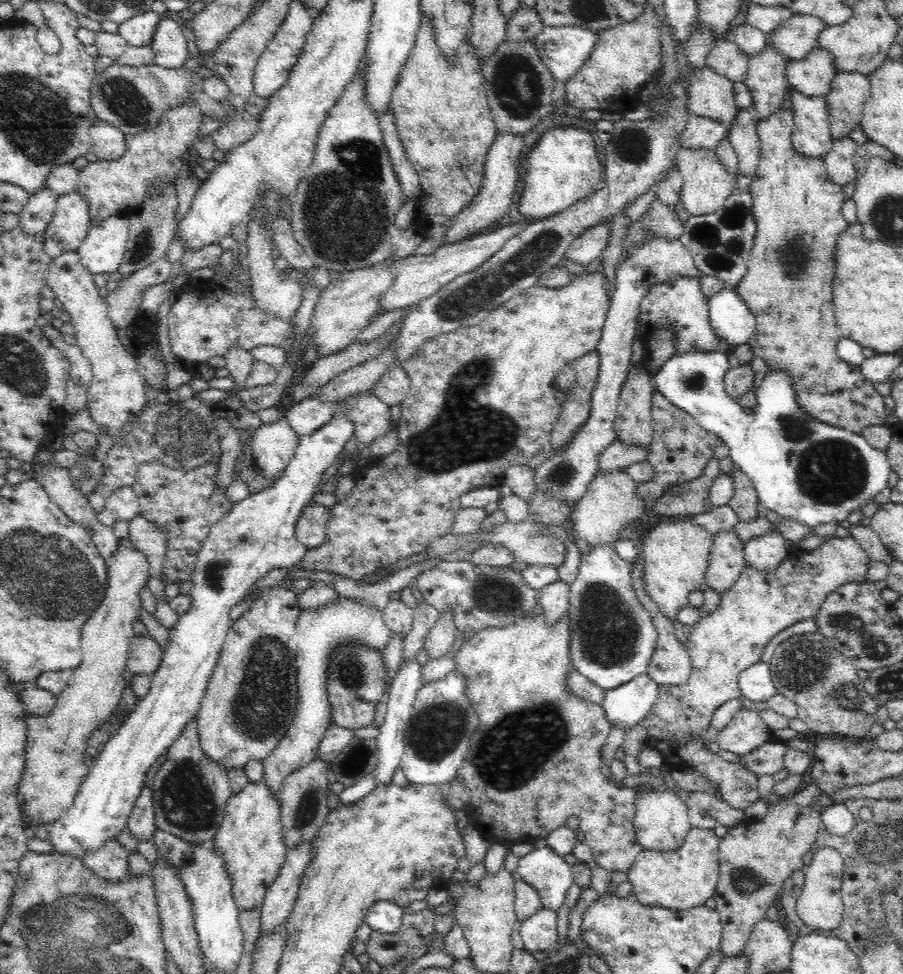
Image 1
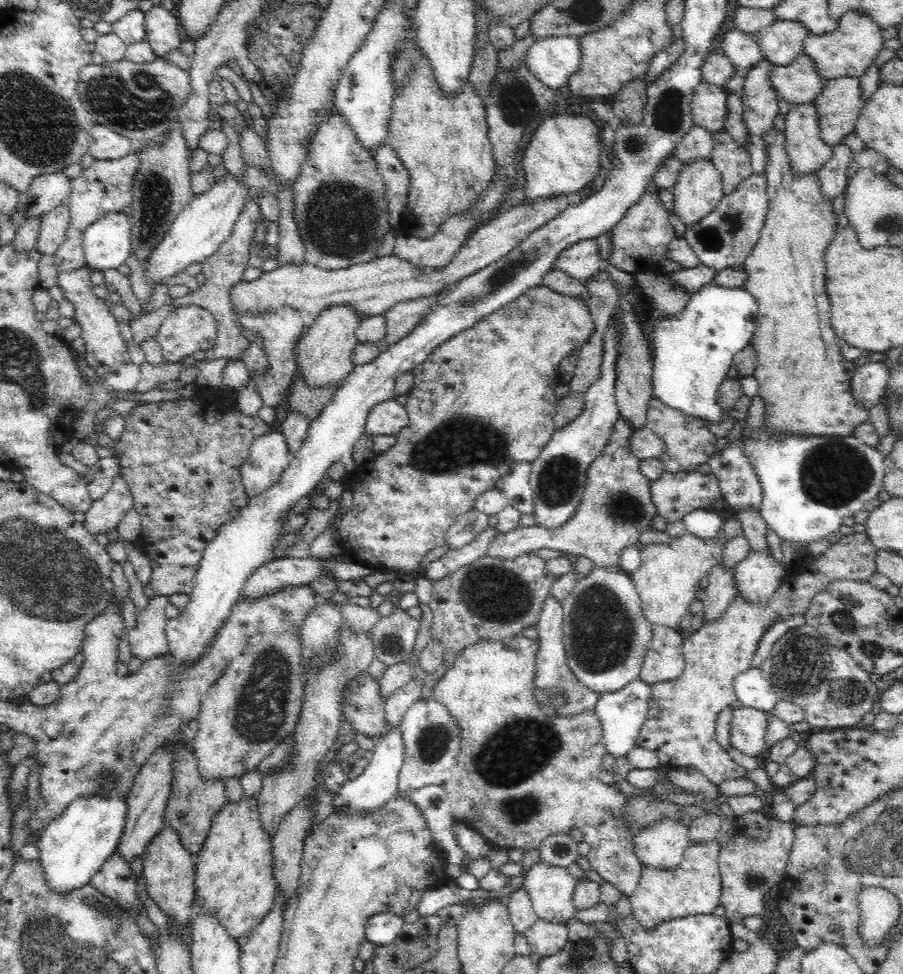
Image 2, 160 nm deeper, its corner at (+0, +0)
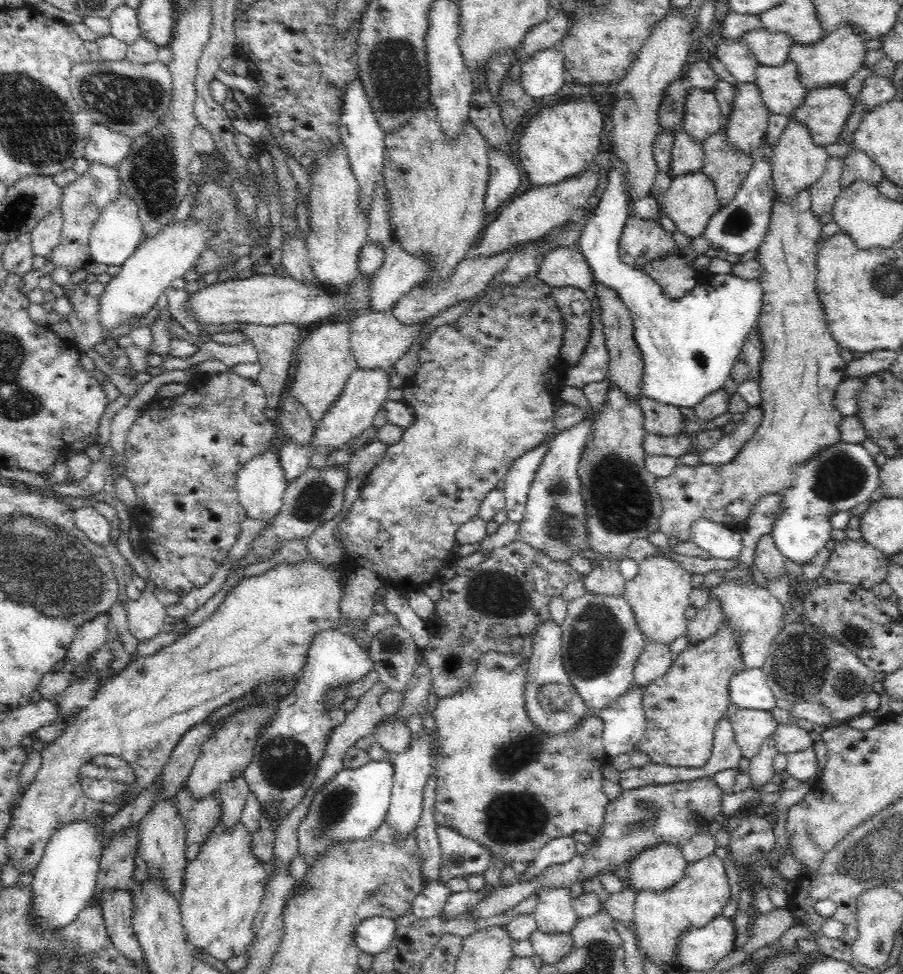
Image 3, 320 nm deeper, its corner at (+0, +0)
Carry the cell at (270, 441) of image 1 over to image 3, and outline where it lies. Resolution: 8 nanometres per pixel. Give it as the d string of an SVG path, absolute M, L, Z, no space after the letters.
M272 449L248 461L238 471L235 484L238 502L242 505L246 517L265 522L272 518L282 506L287 483L276 450Z

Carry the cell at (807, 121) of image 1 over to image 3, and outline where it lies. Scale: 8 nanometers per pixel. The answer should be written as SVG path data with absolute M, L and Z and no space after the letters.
M789 120L784 132L781 132L778 142L772 148L771 156L772 200L789 203L802 189L808 190L825 171L829 159L826 149L812 143L810 131L800 120Z

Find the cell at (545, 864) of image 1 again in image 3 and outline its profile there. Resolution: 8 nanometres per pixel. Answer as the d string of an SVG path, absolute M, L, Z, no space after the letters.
M568 887L540 888L533 910L537 928L544 933L570 933L578 922Z

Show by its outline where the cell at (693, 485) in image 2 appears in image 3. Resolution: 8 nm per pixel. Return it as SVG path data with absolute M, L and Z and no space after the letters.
M802 189L789 203L773 201L768 232L760 247L751 255L764 267L764 272L758 279L763 289L763 306L756 325L763 344L759 376L763 417L757 431L730 462L720 466L702 463L696 466L678 464L670 476L657 479L655 487L663 506L658 530L668 539L674 537L682 542L692 542L692 524L698 519L722 524L732 531L745 529L746 521L758 500L766 495L779 495L784 489L792 487L798 465L811 461L820 451L841 440L838 424L843 416L832 404L835 391L846 380L846 361L838 353L841 346L832 338L822 304L816 298L815 261L819 248L816 240L820 236L821 228L818 217L810 208L808 190Z

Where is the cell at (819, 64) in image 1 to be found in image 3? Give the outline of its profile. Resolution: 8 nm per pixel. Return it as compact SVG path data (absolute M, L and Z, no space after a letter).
M788 60L778 67L759 66L754 83L768 114L792 114L800 107L808 91L800 83L796 64Z

